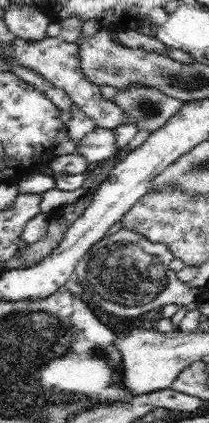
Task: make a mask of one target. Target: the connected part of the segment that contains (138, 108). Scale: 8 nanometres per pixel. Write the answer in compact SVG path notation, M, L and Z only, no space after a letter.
M132 84L117 90L112 101L124 114L122 124L135 124L137 130L159 130L177 114L185 101L147 85Z

